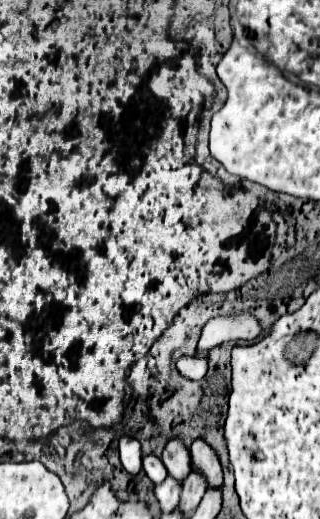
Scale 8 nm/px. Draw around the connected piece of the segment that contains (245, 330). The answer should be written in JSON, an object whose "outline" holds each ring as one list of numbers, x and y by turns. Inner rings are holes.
{"outline":[[238,312,238,314,222,314,214,316,206,322,200,342,198,342,198,354,208,354,216,344,224,342,238,342,238,340,256,340,262,334,262,326,258,318,250,312]]}

